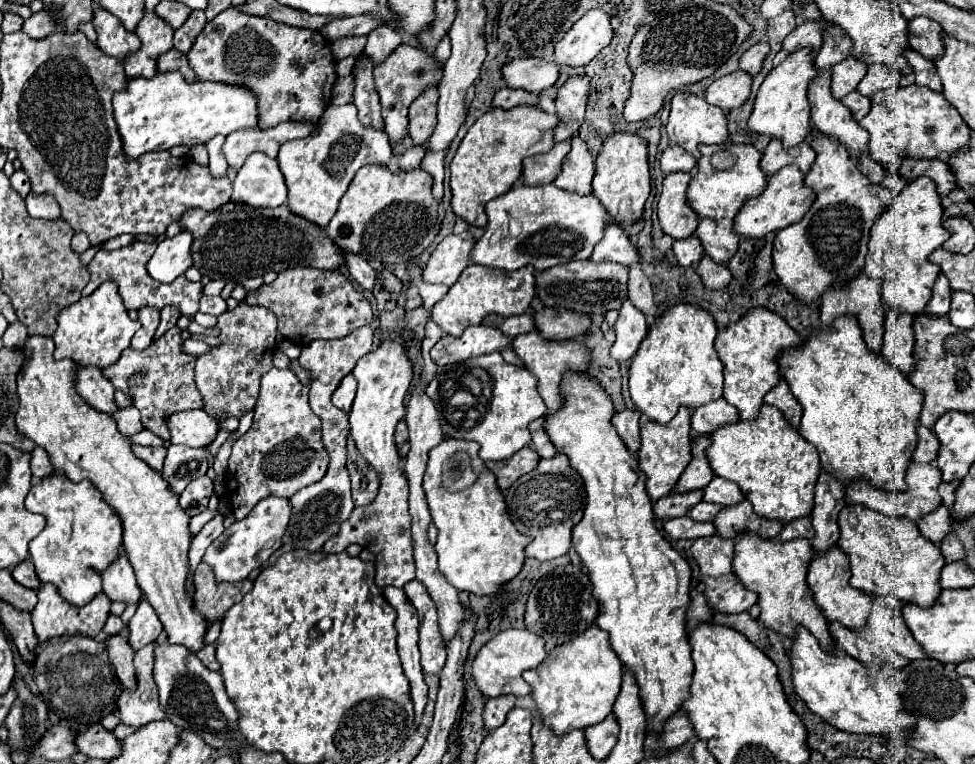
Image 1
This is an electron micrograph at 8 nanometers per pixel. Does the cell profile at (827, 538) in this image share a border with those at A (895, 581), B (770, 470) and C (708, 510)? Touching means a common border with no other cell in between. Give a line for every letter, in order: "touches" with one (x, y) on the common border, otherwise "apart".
A: touches (838, 524)
B: touches (819, 464)
C: apart

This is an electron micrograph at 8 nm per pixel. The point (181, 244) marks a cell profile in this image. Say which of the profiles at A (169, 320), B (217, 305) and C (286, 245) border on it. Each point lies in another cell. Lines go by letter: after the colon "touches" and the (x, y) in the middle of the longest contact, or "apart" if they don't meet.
A: apart
B: apart
C: touches (191, 245)

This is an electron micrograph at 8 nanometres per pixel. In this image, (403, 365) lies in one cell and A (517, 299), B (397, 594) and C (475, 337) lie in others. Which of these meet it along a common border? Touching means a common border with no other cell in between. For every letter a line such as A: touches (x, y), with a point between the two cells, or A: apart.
A: apart
B: touches (393, 586)
C: apart

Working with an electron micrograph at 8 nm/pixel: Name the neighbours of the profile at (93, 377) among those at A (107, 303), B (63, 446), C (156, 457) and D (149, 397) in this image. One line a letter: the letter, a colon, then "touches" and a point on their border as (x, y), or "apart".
A: touches (91, 366)
B: touches (85, 399)
C: apart
D: touches (107, 380)

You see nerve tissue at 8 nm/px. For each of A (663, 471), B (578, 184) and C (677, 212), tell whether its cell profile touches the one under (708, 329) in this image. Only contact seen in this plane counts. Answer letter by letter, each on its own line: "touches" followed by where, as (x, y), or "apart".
A: touches (673, 415)
B: apart
C: apart

